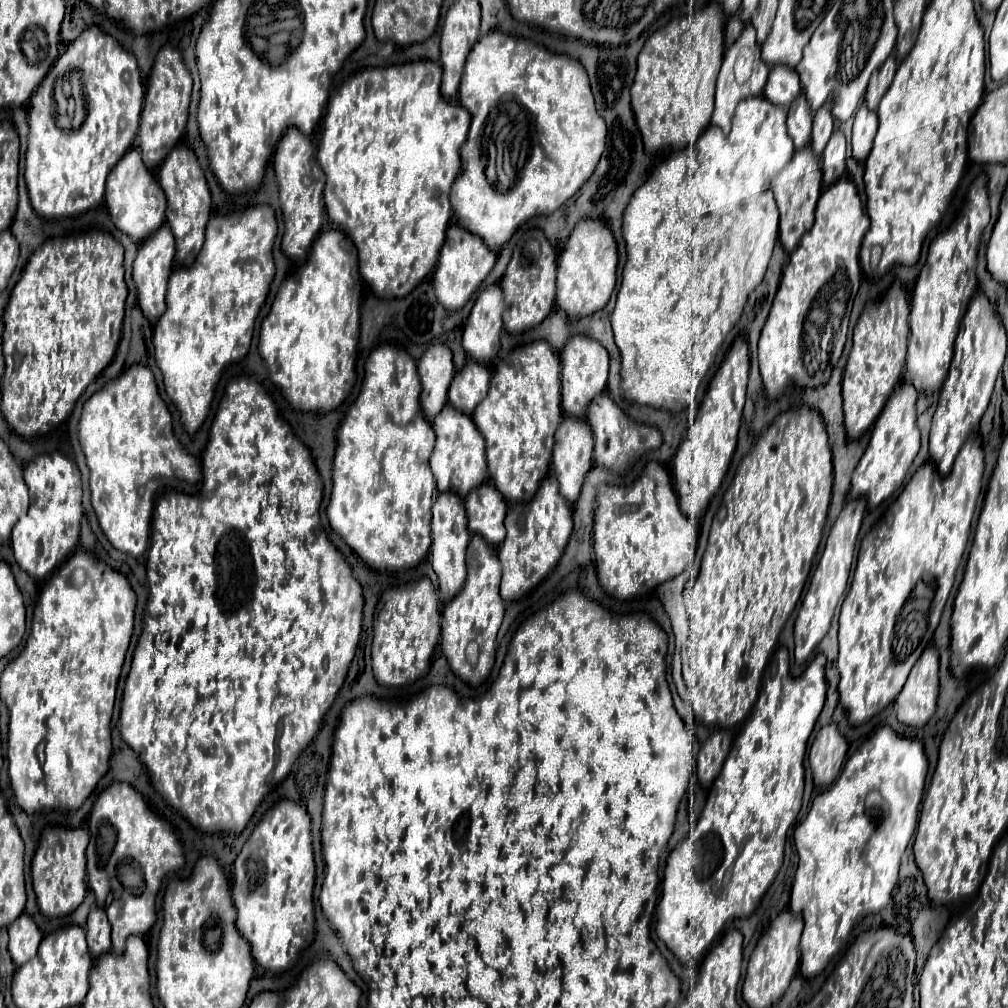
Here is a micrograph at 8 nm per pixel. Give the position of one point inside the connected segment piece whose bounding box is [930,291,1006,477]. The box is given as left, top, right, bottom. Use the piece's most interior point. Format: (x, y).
(980, 349)

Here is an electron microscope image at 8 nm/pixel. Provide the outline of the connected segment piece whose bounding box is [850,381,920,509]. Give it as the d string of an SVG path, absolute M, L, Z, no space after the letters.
M904 381L894 389L892 397L888 399L884 411L880 413L872 429L870 443L854 471L850 499L864 497L870 509L874 509L902 487L904 477L920 449L920 431L916 427L916 401L918 401L918 391L914 389L914 385L908 385Z

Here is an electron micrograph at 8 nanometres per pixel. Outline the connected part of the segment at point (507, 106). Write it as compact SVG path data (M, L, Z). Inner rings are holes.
M490 31L486 35L480 37L480 41L476 43L476 49L472 49L472 55L468 55L468 65L464 67L464 77L460 81L460 105L464 109L468 109L468 113L472 115L472 125L470 125L470 133L468 139L462 145L462 163L464 169L458 175L458 179L452 185L450 191L450 203L452 203L452 211L456 217L456 223L464 229L468 229L470 233L476 233L492 251L500 251L508 239L514 235L514 231L528 221L530 217L536 215L552 215L556 209L560 209L570 197L574 197L582 185L588 181L588 177L594 173L600 155L604 151L604 139L606 139L606 123L604 119L596 113L596 105L594 105L594 97L592 97L592 89L590 89L590 81L588 81L588 73L586 69L580 65L580 61L568 57L568 55L558 55L558 53L550 53L548 49L526 41L526 39L516 39L516 37L508 37L500 31Z

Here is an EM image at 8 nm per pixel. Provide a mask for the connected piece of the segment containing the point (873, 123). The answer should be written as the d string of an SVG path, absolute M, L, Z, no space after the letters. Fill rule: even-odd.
M864 103L858 109L854 117L854 131L852 131L852 155L858 163L864 163L866 157L870 155L872 141L876 135L878 127L878 117L874 111L870 111Z

